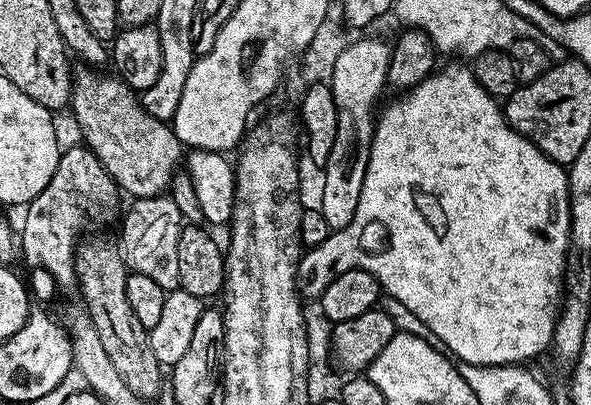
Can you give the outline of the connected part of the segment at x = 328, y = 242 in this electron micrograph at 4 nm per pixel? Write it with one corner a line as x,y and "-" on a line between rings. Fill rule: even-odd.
451,67
448,71
436,70
404,95
407,96
389,104
380,115
378,112
375,139
371,143
371,163
365,173
361,201
357,201
357,213
353,213
353,221
345,225
345,229
332,231
328,239
321,241
321,245
302,252
295,274
295,285
304,300
315,301
325,293
325,289
329,289
329,285
333,285
333,281
337,281
337,277
341,277
341,273
349,273
349,269
368,271
373,273
380,288
390,298
401,301
401,305
405,305
405,309
415,316
424,328
428,327
436,335
434,338
459,363
471,363
474,367
526,364
526,359
550,348
555,321
559,317
559,304
563,302
563,270
571,228
568,172
560,164
547,158
531,140
520,135
507,122
500,104
499,107
495,104
498,102
480,85
468,68
467,71
463,67

